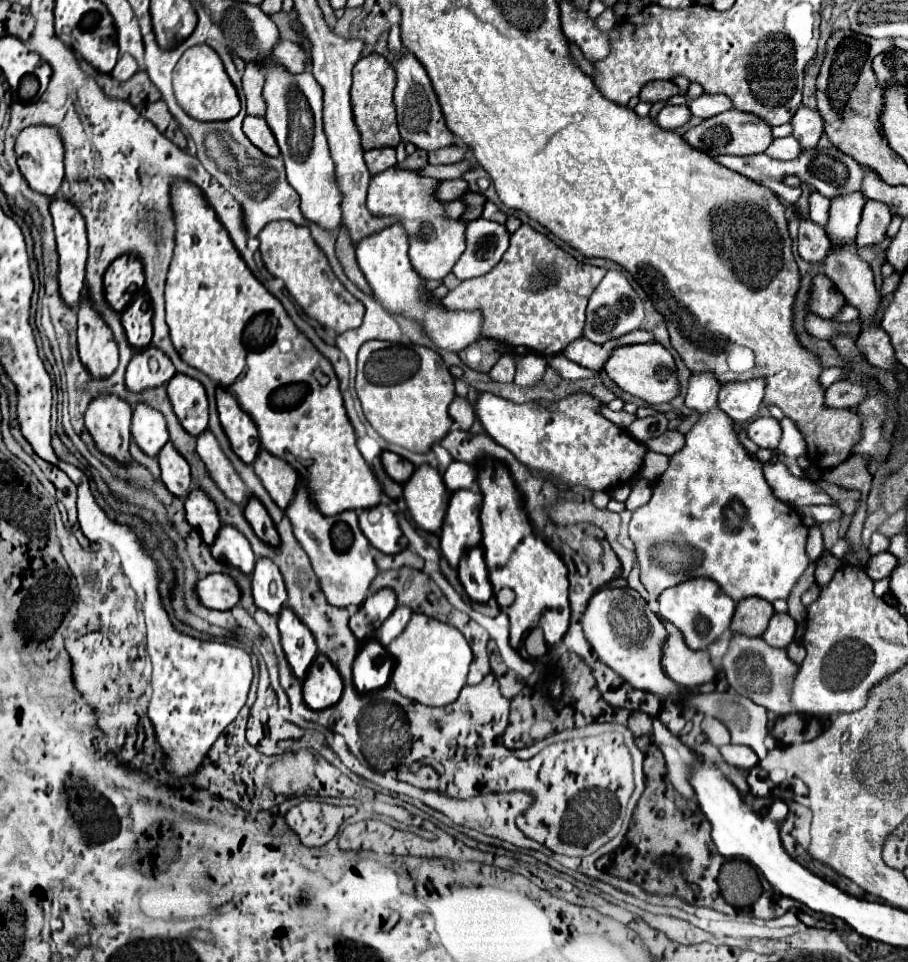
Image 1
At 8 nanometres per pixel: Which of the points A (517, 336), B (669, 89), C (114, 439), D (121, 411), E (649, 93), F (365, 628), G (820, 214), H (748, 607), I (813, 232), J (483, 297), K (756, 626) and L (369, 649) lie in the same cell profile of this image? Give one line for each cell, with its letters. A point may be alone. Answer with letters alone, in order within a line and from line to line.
A J
B E
C D
F
G
H K
I
L

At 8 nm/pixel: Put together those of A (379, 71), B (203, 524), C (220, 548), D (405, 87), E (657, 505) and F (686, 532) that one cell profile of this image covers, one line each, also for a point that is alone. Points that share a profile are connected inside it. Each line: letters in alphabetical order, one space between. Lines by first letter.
A
B
C
D
E F

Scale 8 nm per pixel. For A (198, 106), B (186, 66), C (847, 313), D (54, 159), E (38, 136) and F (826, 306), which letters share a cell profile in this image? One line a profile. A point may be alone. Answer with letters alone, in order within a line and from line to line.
A B
C
D E
F

